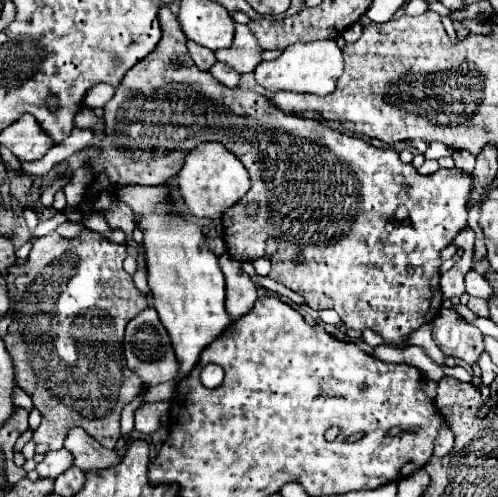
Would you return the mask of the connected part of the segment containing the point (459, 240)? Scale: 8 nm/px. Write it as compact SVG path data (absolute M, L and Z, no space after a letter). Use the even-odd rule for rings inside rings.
M465 227L465 229L461 229L459 237L453 239L453 245L461 247L465 251L465 255L471 259L471 255L473 255L473 241L475 241L475 233L469 227Z

